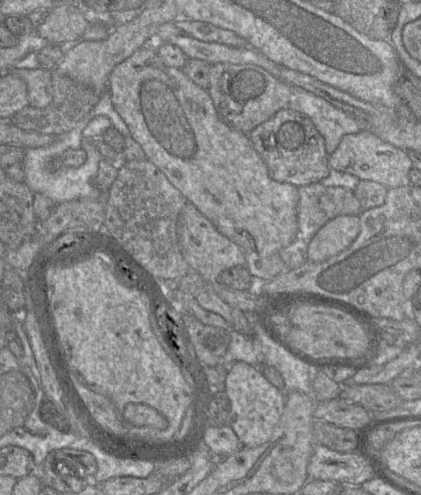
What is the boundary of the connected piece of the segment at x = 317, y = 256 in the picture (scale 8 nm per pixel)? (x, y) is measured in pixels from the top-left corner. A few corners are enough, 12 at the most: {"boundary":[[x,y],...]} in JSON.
{"boundary":[[339,215],[312,237],[306,259],[326,260],[351,245],[358,215]]}

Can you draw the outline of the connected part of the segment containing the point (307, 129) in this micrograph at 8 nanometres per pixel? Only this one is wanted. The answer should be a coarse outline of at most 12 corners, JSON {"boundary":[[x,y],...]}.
{"boundary":[[283,108],[249,134],[278,182],[329,174],[325,141],[304,114]]}

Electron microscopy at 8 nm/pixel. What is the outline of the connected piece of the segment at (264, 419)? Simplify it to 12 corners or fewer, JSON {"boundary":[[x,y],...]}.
{"boundary":[[228,367],[229,426],[242,445],[266,443],[286,393],[260,368]]}

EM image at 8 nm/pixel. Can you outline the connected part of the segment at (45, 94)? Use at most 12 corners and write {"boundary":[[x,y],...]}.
{"boundary":[[13,69],[27,85],[29,106],[47,107],[53,98],[49,70]]}

